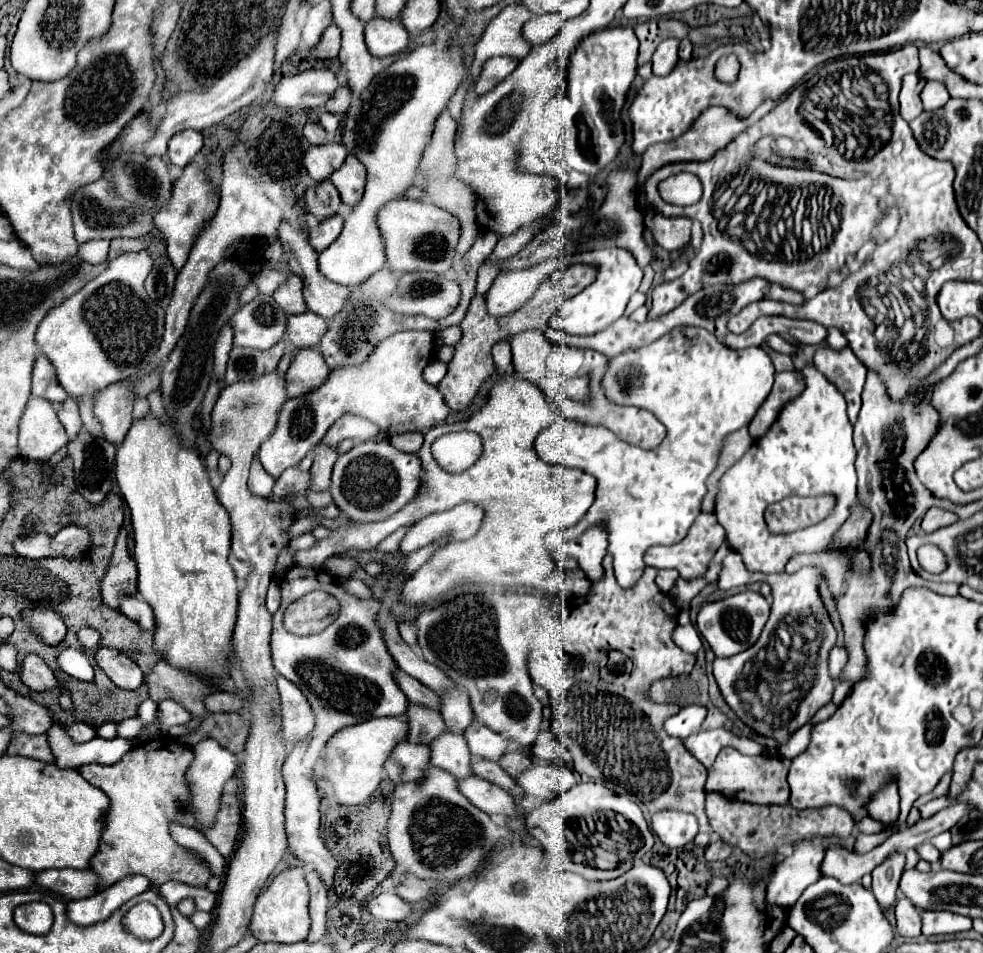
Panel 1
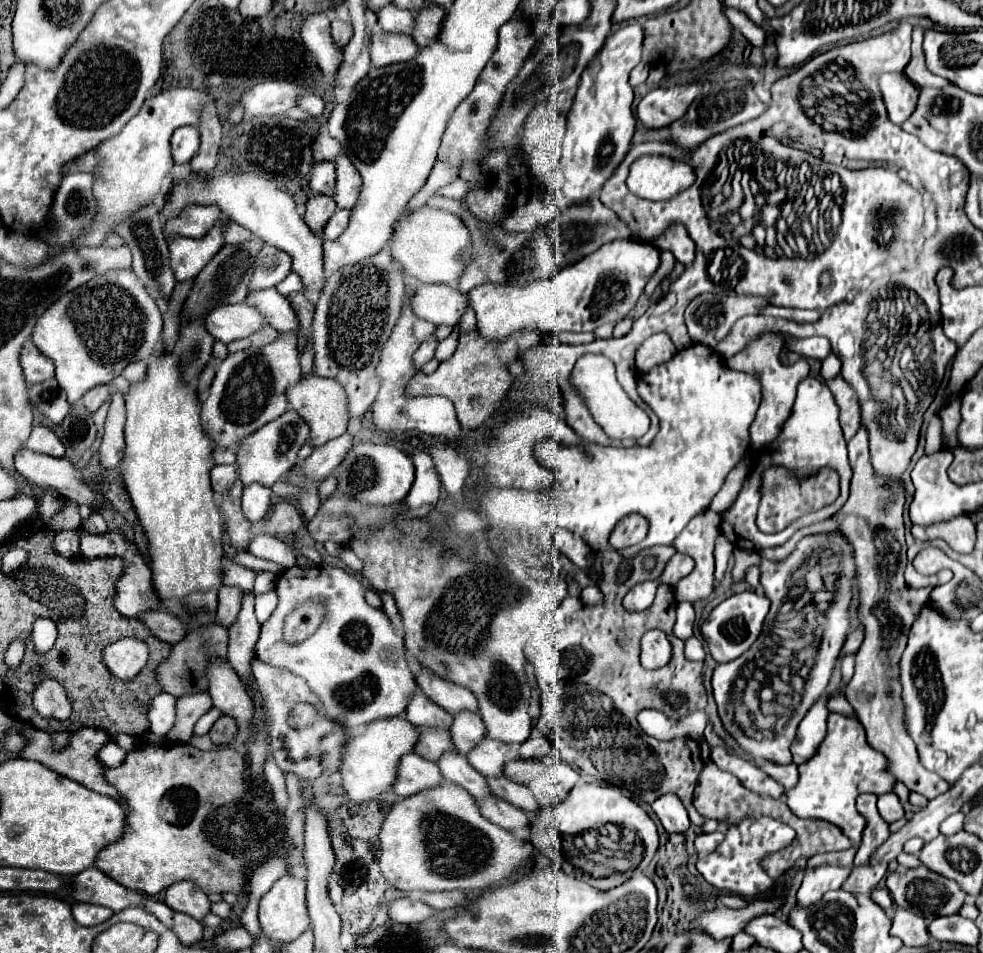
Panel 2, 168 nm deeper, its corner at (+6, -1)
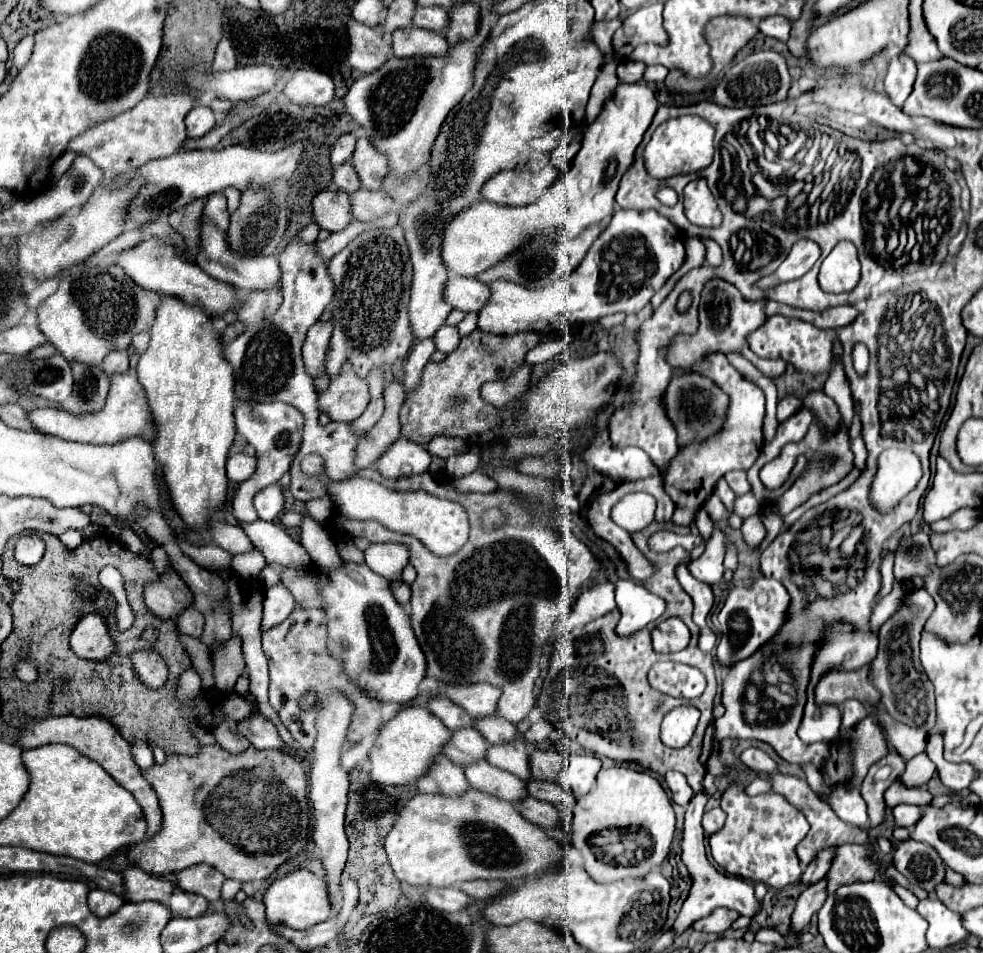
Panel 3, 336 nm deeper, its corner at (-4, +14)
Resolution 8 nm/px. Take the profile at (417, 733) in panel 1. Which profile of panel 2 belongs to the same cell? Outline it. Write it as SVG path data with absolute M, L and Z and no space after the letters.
M420 729L420 741L418 741L418 747L414 751L420 757L436 763L444 753L450 753L454 749L456 747L454 747L448 731L422 731Z

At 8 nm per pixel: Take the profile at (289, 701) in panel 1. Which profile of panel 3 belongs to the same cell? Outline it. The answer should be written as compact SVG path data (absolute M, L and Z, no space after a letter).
M294 610L284 622L276 628L262 632L262 648L268 656L270 668L270 706L278 712L282 724L298 742L300 750L312 752L316 742L316 710L304 712L298 706L298 698L306 692L316 692L320 696L328 696L328 692L344 692L352 696L356 704L356 712L352 716L352 724L348 728L348 744L362 742L366 736L378 732L382 724L382 702L368 698L356 684L352 684L340 664L326 650L326 614L324 610Z

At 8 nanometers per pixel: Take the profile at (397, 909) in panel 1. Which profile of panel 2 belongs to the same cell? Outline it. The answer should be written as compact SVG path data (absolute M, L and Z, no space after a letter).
M404 897L404 899L392 901L388 913L390 913L390 919L396 923L420 923L420 921L432 917L436 911L422 901L412 901L412 899Z

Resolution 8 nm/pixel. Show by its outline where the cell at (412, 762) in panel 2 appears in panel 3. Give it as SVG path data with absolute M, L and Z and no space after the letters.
M438 754L432 768L416 782L416 788L426 794L460 794L468 788L468 780L462 766L454 764L444 754Z

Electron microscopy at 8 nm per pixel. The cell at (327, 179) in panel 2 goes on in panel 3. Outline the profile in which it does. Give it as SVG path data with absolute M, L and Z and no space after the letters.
M344 162L344 164L340 164L340 166L334 166L332 180L334 180L334 184L336 184L340 190L344 190L344 192L348 192L348 194L352 194L352 192L356 192L356 190L360 188L360 180L358 180L356 170L352 168L350 162Z

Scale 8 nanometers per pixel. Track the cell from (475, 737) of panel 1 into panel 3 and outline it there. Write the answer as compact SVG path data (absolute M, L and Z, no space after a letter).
M522 720L518 726L518 738L512 742L504 742L498 746L488 746L486 750L486 760L498 768L504 768L506 772L530 780L530 770L528 770L528 752L526 752L526 742L524 742L524 732L530 728L528 720Z

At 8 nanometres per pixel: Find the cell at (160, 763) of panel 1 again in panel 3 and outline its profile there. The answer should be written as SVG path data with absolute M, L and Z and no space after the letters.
M212 744L202 746L196 756L168 754L164 764L154 764L142 774L158 792L162 828L152 838L132 844L128 848L128 860L148 874L164 876L204 862L218 868L226 878L238 882L264 880L282 862L302 852L310 838L306 774L302 764L282 750L256 750L250 746L240 754L230 754L218 744Z

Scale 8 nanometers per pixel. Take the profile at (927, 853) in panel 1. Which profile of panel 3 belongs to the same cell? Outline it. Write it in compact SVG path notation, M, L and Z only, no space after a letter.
M900 804L896 808L892 808L892 814L896 818L896 826L904 826L908 830L912 830L916 826L916 820L920 820L920 806L910 806L910 804Z

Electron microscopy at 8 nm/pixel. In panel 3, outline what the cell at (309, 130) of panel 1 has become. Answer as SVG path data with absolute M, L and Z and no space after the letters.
M352 132L342 134L342 136L336 140L334 148L332 148L332 154L330 154L332 164L342 164L342 162L350 160L350 156L352 156L352 152L354 152L354 144L356 144L356 138L354 138Z

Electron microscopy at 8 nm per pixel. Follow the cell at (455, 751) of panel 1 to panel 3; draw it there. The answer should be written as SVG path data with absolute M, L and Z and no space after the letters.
M478 760L476 764L466 766L464 774L466 774L472 788L480 788L480 792L498 796L500 800L518 802L520 798L526 796L524 782L520 778L488 764L486 760Z

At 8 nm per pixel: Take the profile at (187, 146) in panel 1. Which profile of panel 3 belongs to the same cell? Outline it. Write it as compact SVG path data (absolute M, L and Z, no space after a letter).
M194 106L186 116L188 138L202 138L216 126L214 112L208 106Z

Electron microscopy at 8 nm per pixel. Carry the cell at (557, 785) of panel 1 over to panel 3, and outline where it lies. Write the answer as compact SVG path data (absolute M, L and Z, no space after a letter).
M572 754L568 768L562 770L558 782L568 786L576 798L584 796L596 782L596 774L602 768L602 762L592 754Z

